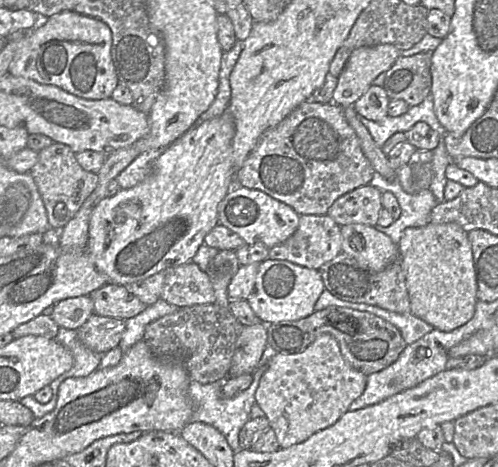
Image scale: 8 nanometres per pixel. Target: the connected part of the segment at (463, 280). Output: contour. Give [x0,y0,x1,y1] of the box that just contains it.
[398,223,477,332]

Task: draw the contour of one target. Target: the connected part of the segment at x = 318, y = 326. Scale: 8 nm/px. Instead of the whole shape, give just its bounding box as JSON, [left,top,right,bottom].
[267,306,407,376]

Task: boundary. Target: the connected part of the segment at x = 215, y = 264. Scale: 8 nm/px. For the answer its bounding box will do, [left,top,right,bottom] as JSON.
[206,250,240,308]

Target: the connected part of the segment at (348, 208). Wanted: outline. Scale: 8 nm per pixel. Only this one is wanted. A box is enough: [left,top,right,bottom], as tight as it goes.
[327,184,382,227]

